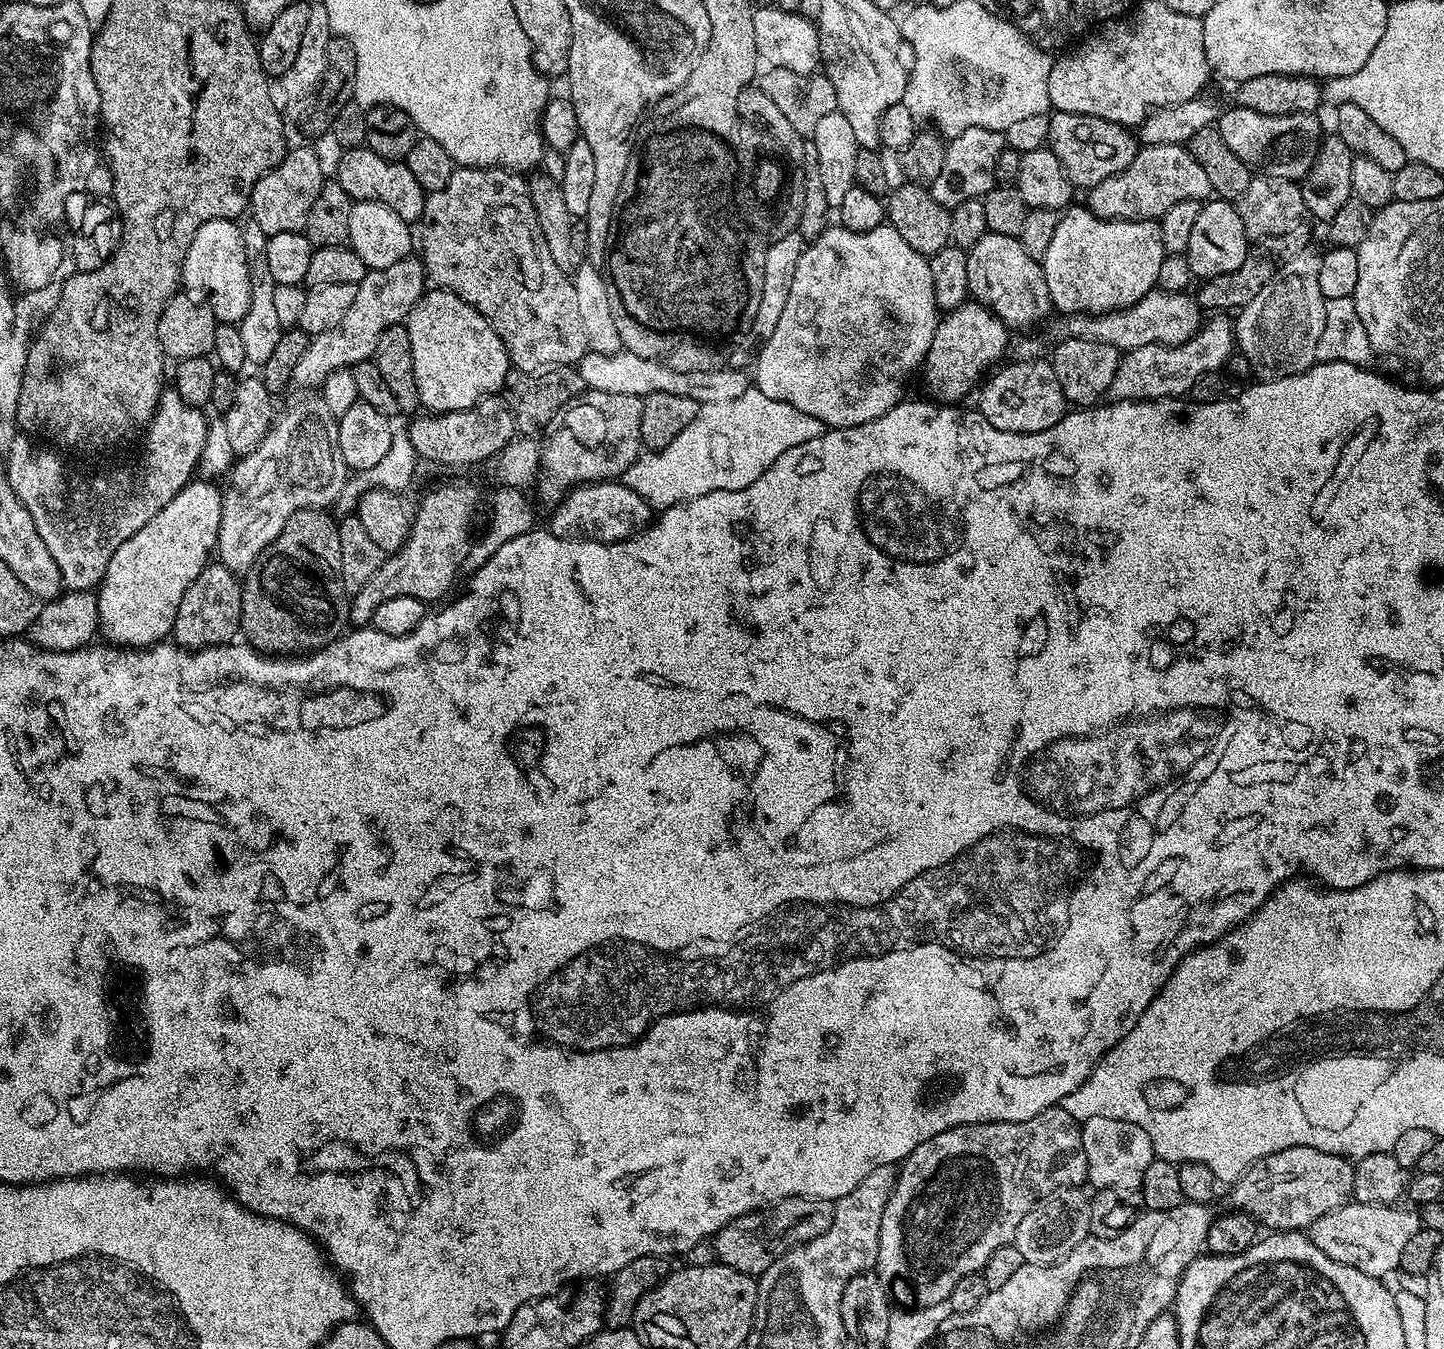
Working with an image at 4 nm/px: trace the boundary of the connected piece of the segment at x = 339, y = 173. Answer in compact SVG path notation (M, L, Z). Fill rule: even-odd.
M367 146L349 148L339 154L340 161L336 164L334 178L353 202L358 200L382 202L382 206L390 206L390 210L394 210L398 218L409 222L419 221L426 193L422 186L418 186L414 174L410 174L407 163L382 158Z

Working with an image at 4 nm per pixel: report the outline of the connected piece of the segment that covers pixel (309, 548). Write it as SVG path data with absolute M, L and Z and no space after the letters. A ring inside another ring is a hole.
M322 508L290 514L282 534L253 562L242 580L243 639L257 652L291 658L317 652L344 635L349 627L349 593L340 581L337 517Z

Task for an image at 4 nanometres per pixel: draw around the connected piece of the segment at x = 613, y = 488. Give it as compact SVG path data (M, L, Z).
M593 482L581 484L560 499L551 509L550 530L563 540L593 540L603 544L617 544L647 528L654 516L648 504L634 490L622 482Z

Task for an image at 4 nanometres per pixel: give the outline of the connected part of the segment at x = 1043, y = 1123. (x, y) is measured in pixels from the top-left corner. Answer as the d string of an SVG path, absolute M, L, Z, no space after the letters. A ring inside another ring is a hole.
M1062 1106L1042 1110L1042 1114L1034 1114L1034 1118L1026 1118L1026 1122L999 1120L989 1124L967 1123L953 1128L944 1128L942 1134L929 1136L926 1142L918 1145L899 1165L896 1185L890 1194L890 1202L886 1202L886 1210L882 1210L882 1230L878 1238L878 1258L874 1271L887 1288L889 1297L901 1309L911 1310L943 1304L950 1298L950 1294L954 1290L954 1282L958 1282L958 1278L966 1278L966 1274L980 1272L986 1266L990 1254L994 1254L994 1250L1015 1241L1018 1222L1022 1222L1025 1214L1043 1196L1049 1196L1051 1192L1057 1192L1060 1188L1079 1188L1087 1179L1088 1167L1086 1166L1086 1150L1082 1146L1081 1121L1066 1114L1066 1110Z

